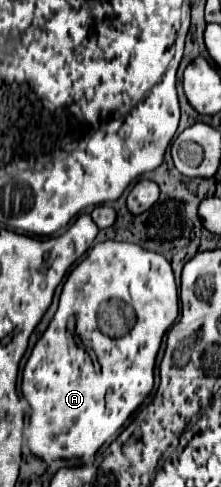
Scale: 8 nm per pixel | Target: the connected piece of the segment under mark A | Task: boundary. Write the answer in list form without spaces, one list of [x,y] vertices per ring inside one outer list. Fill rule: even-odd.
[[[100,242],[96,244],[84,260],[72,268],[68,274],[62,294],[60,294],[60,306],[48,324],[48,330],[42,334],[42,338],[36,342],[36,346],[30,352],[30,358],[26,360],[24,372],[22,372],[22,400],[30,408],[30,420],[26,428],[26,442],[32,456],[40,460],[60,462],[60,460],[90,460],[96,456],[100,446],[114,436],[126,420],[138,410],[138,406],[150,396],[154,388],[154,366],[156,366],[156,354],[160,350],[162,338],[166,330],[174,324],[176,316],[180,313],[180,302],[176,282],[172,268],[164,256],[158,252],[144,250],[138,244],[130,242]],[[120,298],[126,304],[130,304],[136,310],[136,326],[122,338],[108,338],[98,330],[96,324],[96,312],[100,302]],[[68,316],[78,316],[76,320],[76,334],[82,340],[84,346],[92,348],[98,356],[100,372],[94,370],[88,354],[76,344],[72,334],[66,328]]]

